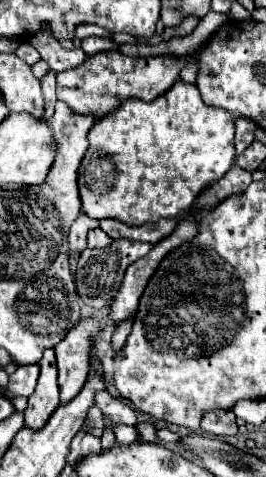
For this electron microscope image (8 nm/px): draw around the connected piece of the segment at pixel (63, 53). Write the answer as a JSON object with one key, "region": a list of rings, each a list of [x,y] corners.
{"region":[[[41,28],[35,36],[29,38],[29,42],[37,48],[37,52],[41,54],[41,58],[55,70],[67,70],[67,68],[77,68],[83,60],[85,54],[81,48],[73,48],[73,50],[65,50],[59,40],[55,40],[55,36],[51,36],[49,28]]]}

